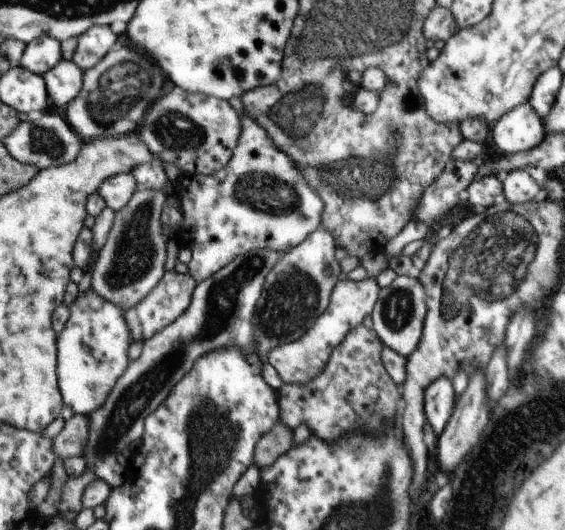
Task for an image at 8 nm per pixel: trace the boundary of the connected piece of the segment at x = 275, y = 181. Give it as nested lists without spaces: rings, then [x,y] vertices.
[[[246,114],[240,118],[243,133],[240,134],[239,142],[232,152],[232,159],[228,165],[210,175],[184,174],[177,187],[183,216],[182,228],[190,234],[188,247],[192,253],[192,260],[188,262],[188,274],[197,284],[235,261],[240,255],[254,252],[256,249],[286,253],[300,245],[304,238],[319,230],[322,224],[324,202],[314,190],[314,186],[306,182],[296,162],[292,162],[290,155],[284,154],[275,146],[272,136],[268,138],[268,132],[264,130],[262,124]]]

